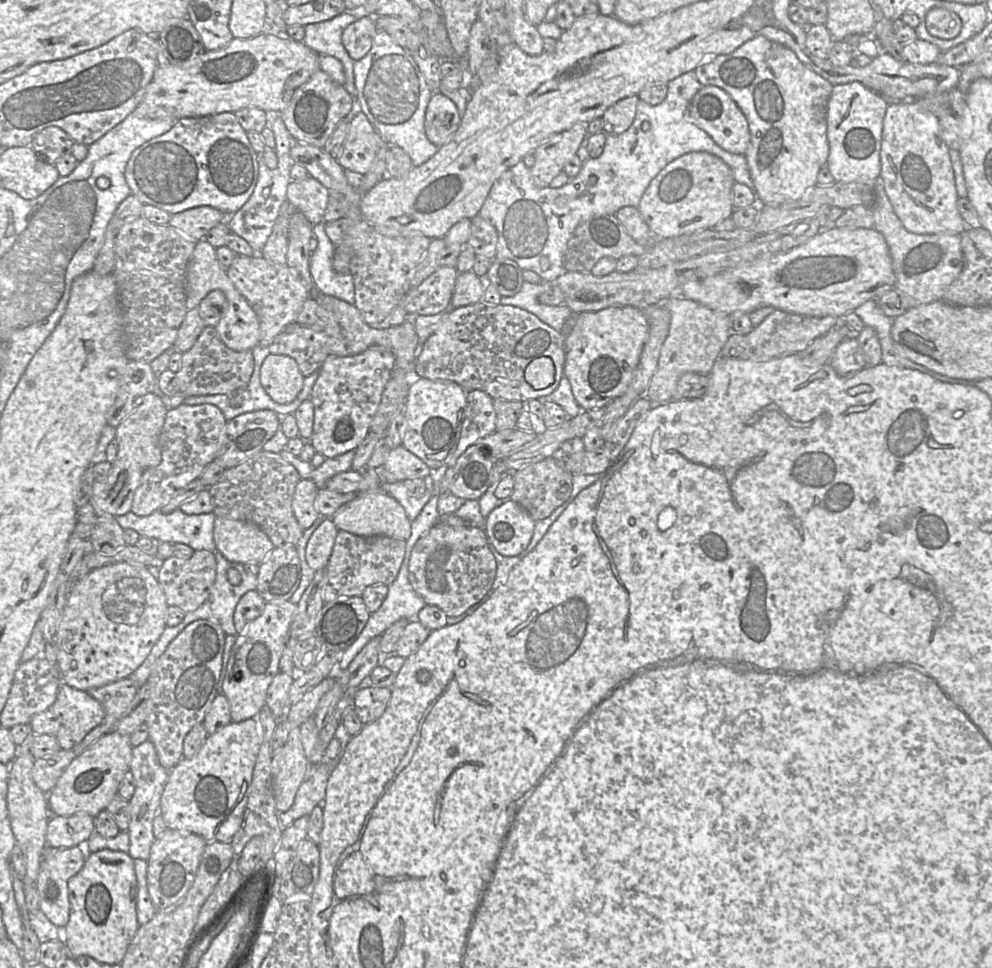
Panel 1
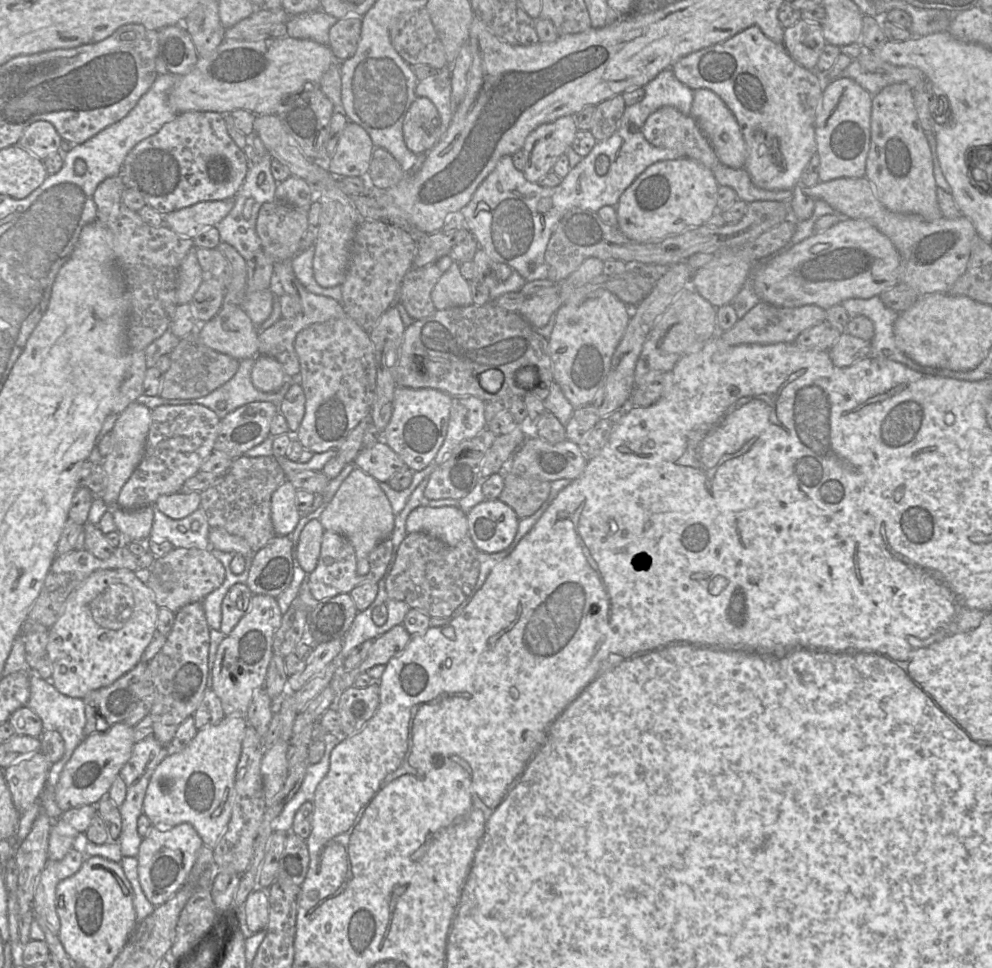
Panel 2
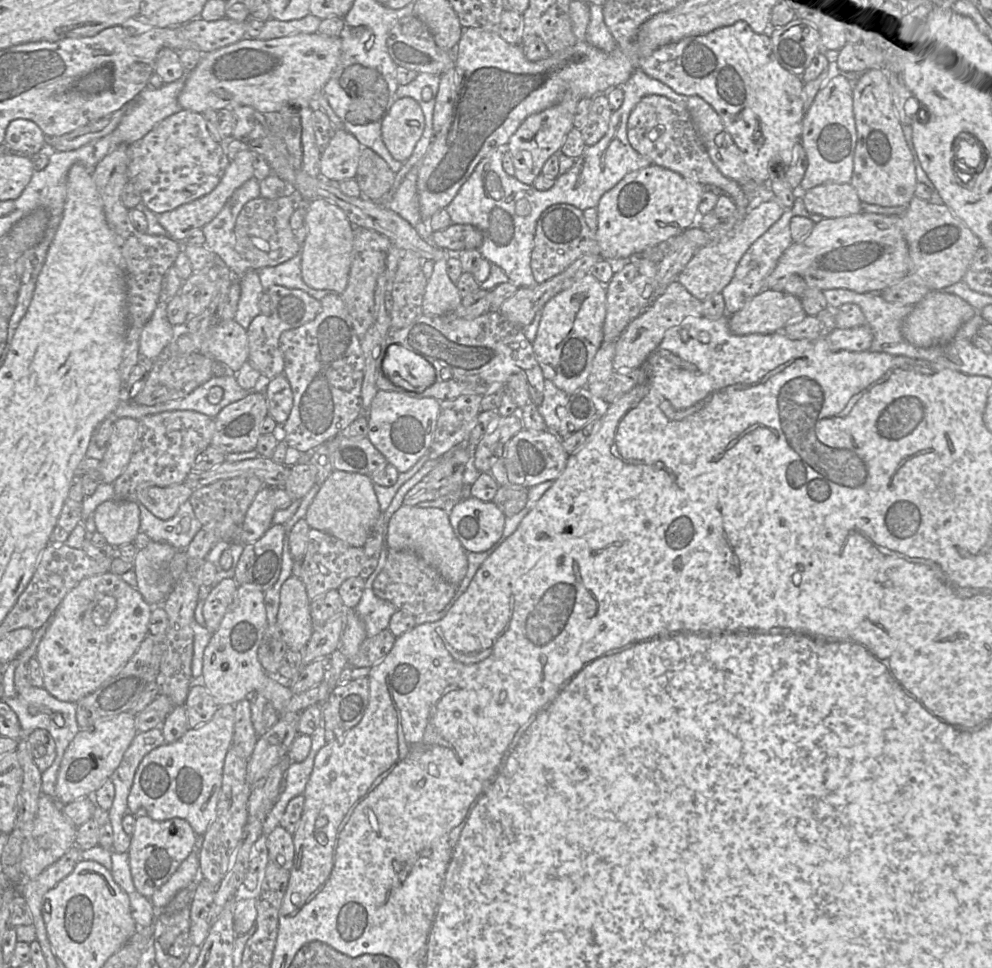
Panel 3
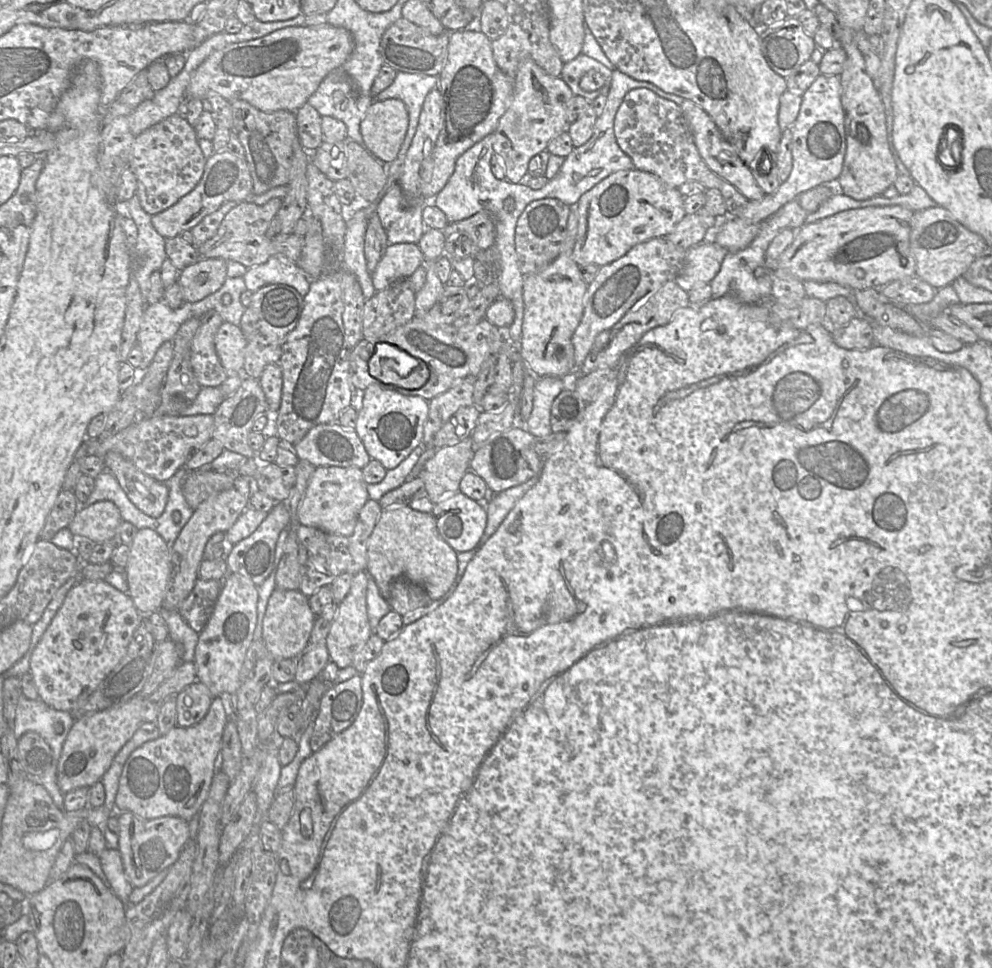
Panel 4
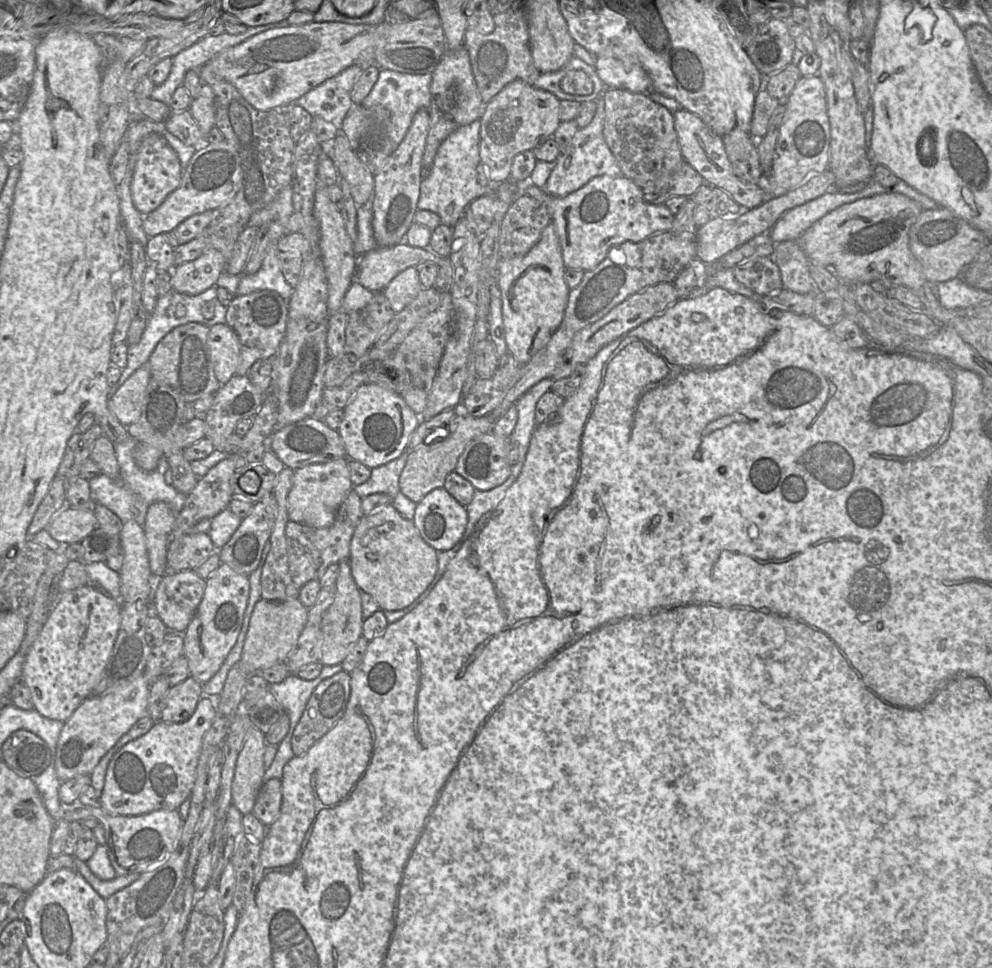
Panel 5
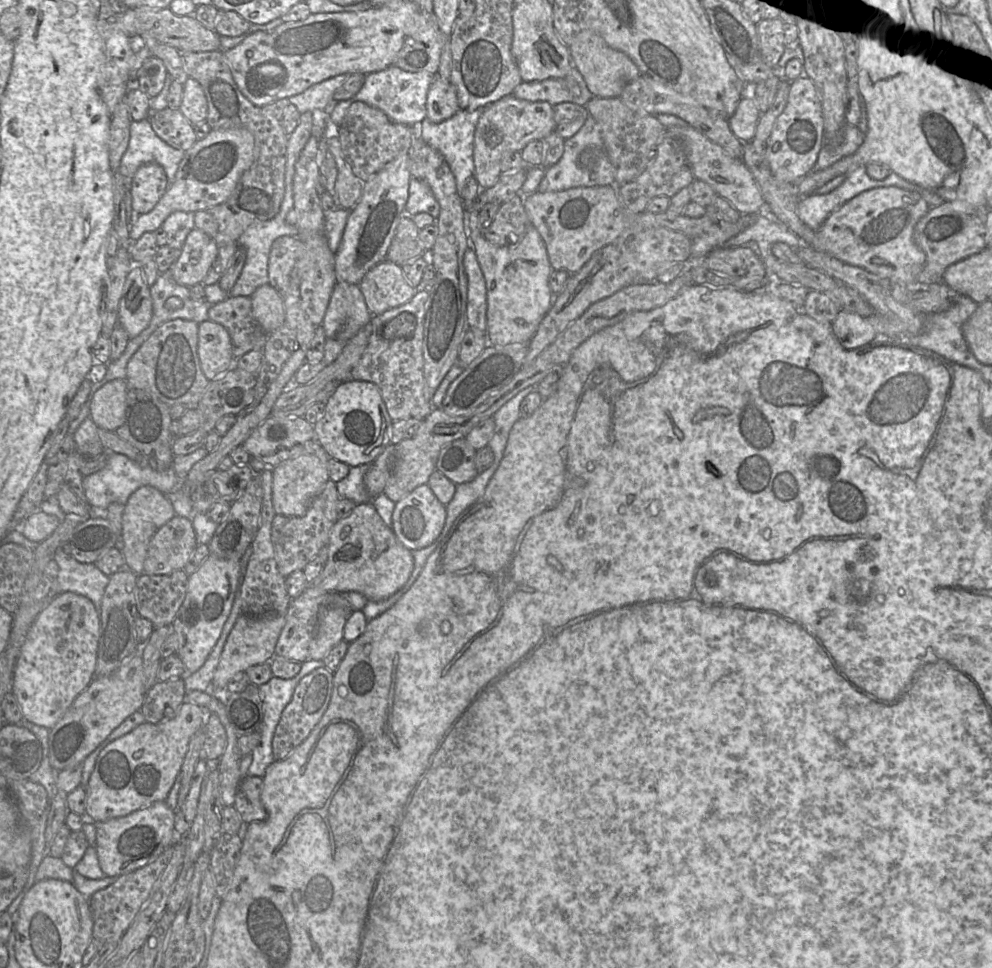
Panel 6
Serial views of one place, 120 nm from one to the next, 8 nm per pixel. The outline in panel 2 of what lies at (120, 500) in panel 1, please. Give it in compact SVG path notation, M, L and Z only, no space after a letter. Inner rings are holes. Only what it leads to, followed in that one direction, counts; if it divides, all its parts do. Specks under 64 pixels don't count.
M133 402L123 412L121 412L113 427L113 445L110 453L104 457L103 468L106 472L106 486L95 496L100 497L109 507L116 505L120 491L136 467L141 462L151 424L152 409L147 406Z

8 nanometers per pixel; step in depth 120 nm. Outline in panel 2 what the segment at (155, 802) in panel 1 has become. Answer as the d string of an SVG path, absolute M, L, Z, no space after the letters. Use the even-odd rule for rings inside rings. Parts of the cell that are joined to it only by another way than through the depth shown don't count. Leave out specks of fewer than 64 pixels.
M153 735L134 743L129 760L122 767L119 776L124 780L127 787L125 801L119 806L122 818L122 830L117 840L123 857L137 857L143 837L138 833L138 818L143 814L143 801L146 790L157 766L170 754L170 746L160 744Z

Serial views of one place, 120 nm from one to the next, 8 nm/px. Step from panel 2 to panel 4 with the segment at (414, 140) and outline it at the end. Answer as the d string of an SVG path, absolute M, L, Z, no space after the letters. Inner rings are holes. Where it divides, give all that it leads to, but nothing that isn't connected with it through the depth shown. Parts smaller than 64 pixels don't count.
M400 99L374 101L360 123L363 146L375 158L392 163L398 157L409 124Z

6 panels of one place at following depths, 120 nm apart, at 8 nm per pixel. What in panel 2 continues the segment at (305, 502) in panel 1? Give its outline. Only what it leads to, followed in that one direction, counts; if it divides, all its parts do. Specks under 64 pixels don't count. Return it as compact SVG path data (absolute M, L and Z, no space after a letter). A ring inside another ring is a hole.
M288 481L282 484L271 497L271 520L277 535L291 534L302 515L295 504L297 489Z

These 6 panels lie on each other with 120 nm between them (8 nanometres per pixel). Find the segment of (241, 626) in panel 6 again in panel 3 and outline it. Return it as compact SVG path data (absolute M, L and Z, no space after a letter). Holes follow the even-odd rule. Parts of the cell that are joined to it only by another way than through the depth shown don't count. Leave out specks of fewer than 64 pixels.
M295 576L285 580L280 589L276 625L288 649L304 650L312 629L310 599L303 581Z

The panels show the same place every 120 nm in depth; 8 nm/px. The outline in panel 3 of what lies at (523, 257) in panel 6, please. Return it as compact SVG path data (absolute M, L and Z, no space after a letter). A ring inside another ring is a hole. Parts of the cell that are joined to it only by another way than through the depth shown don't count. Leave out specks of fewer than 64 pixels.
M587 274L571 287L551 298L541 310L537 334L531 342L533 351L545 379L552 381L567 395L586 386L593 368L594 358L603 343L603 324L606 315L606 284L599 282L591 274Z

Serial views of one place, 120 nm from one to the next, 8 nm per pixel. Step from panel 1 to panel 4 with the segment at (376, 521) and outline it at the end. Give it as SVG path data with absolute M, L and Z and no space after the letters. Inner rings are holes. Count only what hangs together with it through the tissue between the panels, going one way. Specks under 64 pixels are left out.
M317 467L310 476L305 494L298 505L298 522L331 535L352 535L359 511L369 500L367 485L359 468Z

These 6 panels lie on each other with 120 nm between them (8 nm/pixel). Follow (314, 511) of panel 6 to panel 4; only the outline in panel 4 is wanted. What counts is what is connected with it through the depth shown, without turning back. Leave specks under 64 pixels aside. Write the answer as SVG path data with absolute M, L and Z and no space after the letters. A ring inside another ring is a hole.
M368 500L359 511L352 535L337 536L321 530L300 525L296 528L298 542L298 561L300 565L301 581L299 591L306 597L313 595L319 588L330 586L334 579L341 574L356 574L366 572L367 542L377 524L383 508L377 501Z

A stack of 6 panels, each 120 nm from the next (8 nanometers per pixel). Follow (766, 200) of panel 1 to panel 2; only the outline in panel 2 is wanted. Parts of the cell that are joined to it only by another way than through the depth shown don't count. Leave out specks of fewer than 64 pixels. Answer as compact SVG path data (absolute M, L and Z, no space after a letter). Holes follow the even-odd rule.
M756 25L721 43L682 57L671 70L679 81L692 90L706 88L716 93L734 114L747 147L745 168L757 187L792 191L800 185L801 175L817 150L815 121L825 88L821 74L805 69L794 61L782 43L767 37Z

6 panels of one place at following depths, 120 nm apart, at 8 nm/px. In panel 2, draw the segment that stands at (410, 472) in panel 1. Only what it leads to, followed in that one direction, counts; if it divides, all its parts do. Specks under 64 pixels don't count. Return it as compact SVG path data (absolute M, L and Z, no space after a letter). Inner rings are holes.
M383 441L362 448L353 464L378 482L388 482L396 472L409 469L400 456Z

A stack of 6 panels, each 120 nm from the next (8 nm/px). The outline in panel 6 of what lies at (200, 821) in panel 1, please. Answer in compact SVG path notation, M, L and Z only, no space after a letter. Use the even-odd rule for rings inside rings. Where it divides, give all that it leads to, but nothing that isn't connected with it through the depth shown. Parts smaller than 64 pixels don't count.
M183 703L175 717L158 724L143 723L109 743L98 755L86 789L85 814L97 823L119 818L158 801L166 801L188 751L192 736L210 712Z

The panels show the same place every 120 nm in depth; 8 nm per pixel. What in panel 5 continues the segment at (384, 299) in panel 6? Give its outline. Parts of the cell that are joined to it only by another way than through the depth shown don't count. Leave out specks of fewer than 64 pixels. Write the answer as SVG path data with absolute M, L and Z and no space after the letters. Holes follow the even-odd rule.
M409 267L397 274L381 291L395 313L415 299L422 289L416 267Z

